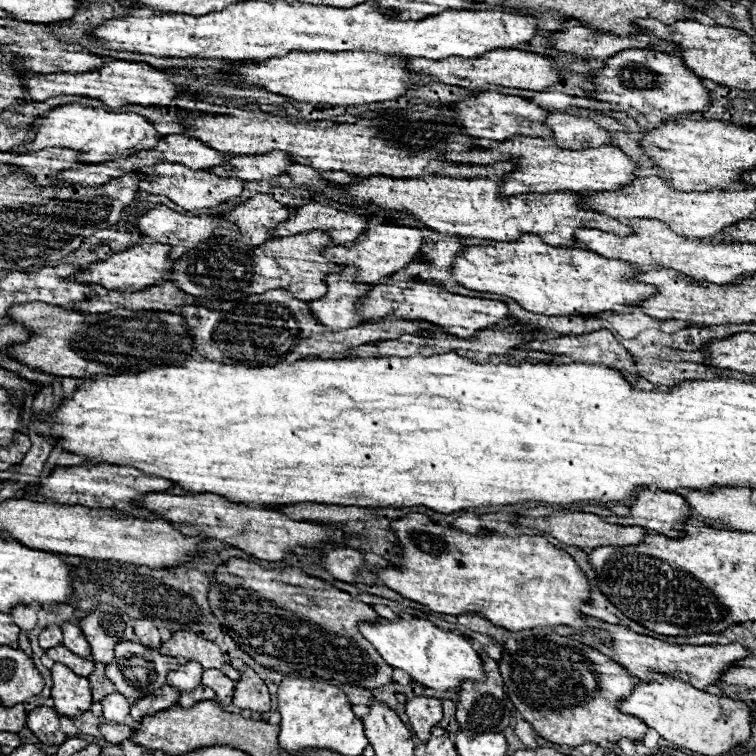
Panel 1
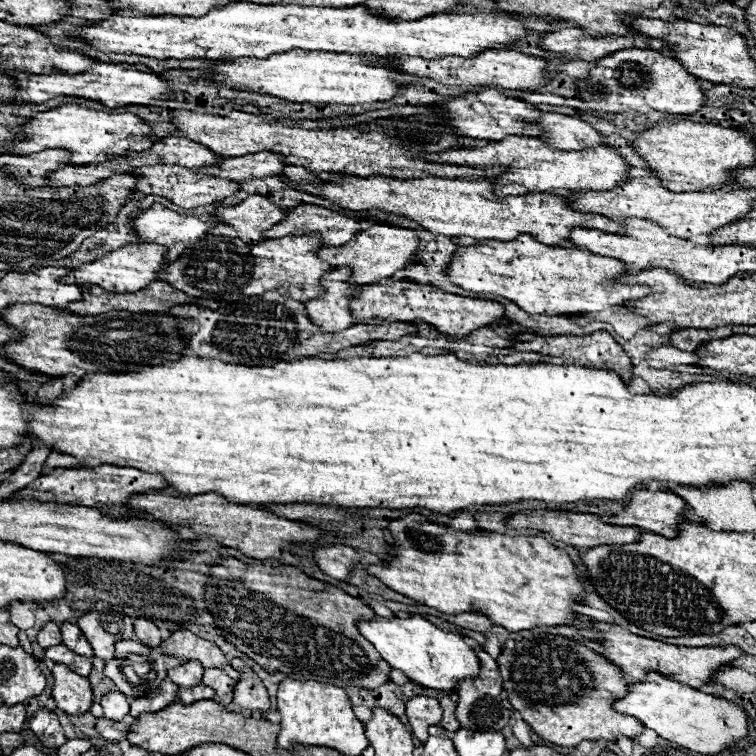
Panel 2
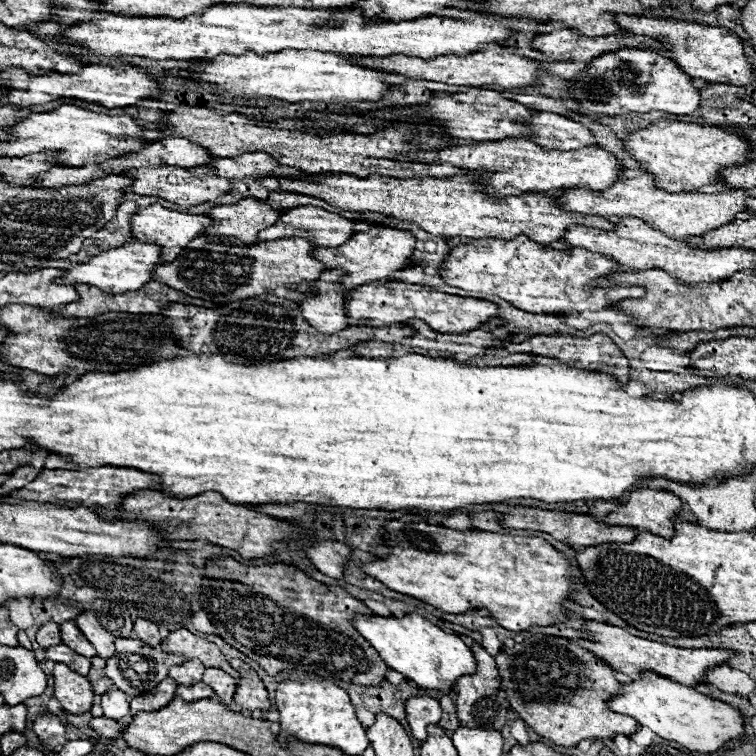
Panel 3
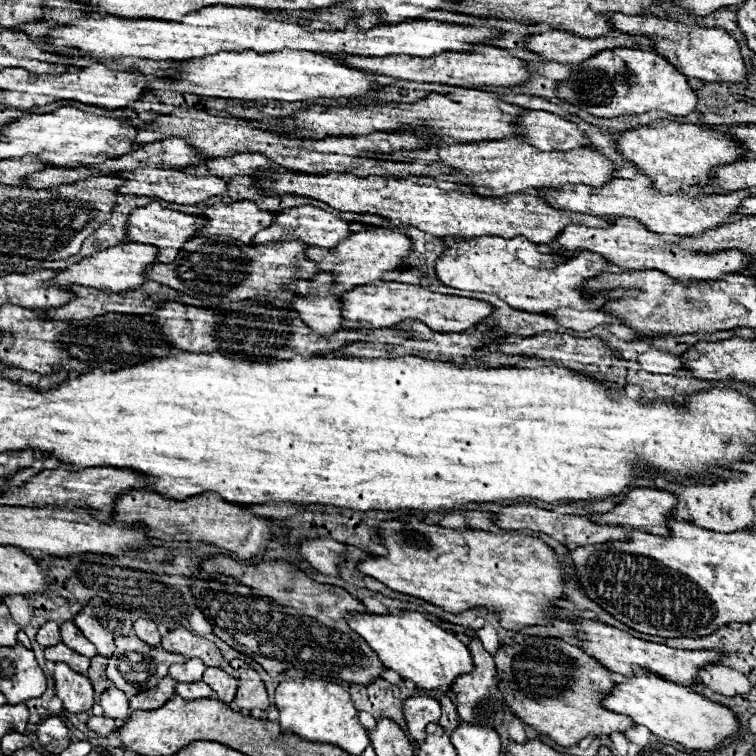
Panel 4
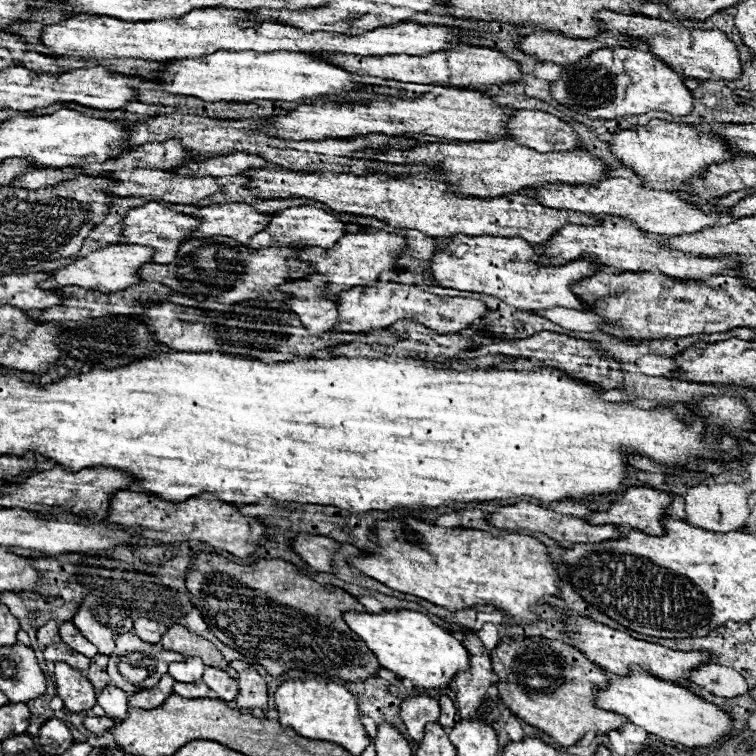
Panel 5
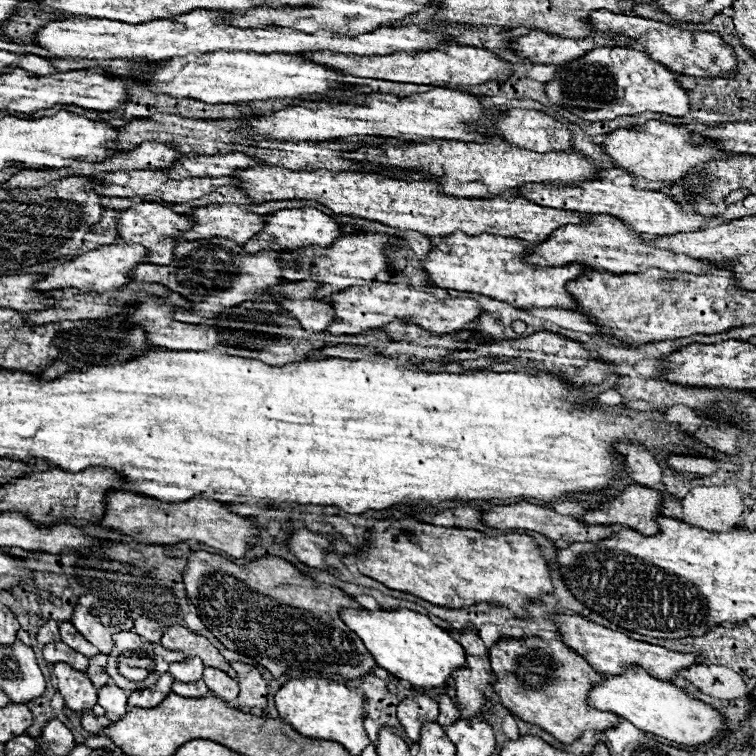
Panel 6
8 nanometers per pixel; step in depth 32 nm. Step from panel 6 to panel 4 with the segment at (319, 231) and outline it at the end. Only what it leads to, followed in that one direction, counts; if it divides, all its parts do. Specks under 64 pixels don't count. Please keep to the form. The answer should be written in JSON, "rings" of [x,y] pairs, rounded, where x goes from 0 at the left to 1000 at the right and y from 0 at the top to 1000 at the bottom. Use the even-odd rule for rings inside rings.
{"rings":[[[392,272],[392,275],[378,275],[365,283],[362,294],[341,307],[331,325],[347,325],[347,323],[360,323],[360,320],[373,320],[373,317],[399,317],[407,325],[423,325],[423,328],[442,328],[450,317],[455,317],[460,307],[460,294],[450,291],[447,286],[429,280],[418,272]]]}

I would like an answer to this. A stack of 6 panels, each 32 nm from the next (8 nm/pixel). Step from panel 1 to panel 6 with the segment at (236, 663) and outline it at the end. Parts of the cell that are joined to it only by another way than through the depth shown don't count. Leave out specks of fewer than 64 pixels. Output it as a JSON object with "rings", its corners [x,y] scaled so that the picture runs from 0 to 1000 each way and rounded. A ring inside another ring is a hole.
{"rings":[[[331,881],[315,892],[317,918],[315,929],[320,934],[331,937],[352,937],[352,921],[354,921],[354,902],[347,897],[347,892]]]}

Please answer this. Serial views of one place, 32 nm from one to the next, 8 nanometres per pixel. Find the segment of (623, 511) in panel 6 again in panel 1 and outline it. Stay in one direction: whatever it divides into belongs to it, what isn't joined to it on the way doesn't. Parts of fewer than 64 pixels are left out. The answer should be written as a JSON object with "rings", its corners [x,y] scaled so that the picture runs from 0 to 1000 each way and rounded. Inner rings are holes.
{"rings":[[[847,648],[833,667],[831,683],[807,683],[802,688],[823,696],[849,696],[854,701],[878,706],[881,712],[902,712],[910,683],[913,669],[907,661],[902,661],[902,656],[892,651]]]}

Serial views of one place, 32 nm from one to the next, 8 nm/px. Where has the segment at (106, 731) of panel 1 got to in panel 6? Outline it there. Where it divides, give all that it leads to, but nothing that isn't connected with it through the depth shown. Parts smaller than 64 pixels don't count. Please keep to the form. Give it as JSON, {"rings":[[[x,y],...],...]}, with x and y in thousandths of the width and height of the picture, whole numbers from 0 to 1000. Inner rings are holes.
{"rings":[[[122,942],[108,944],[108,963],[116,966],[116,968],[122,968],[122,971],[127,971],[130,966],[138,966],[140,958],[146,958],[146,952],[140,947],[127,947]]]}

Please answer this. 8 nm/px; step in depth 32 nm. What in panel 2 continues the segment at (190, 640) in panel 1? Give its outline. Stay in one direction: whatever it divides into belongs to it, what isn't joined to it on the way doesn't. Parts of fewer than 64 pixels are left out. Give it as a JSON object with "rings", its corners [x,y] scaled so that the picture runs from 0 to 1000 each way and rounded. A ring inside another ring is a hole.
{"rings":[[[246,833],[228,836],[222,847],[214,847],[212,860],[217,865],[235,868],[243,876],[265,873],[270,878],[270,884],[291,884],[291,886],[296,886],[310,899],[317,897],[317,889],[312,889],[304,881],[304,876],[296,870],[296,865],[291,862],[291,857],[283,849],[262,844],[254,836],[246,836]]]}

